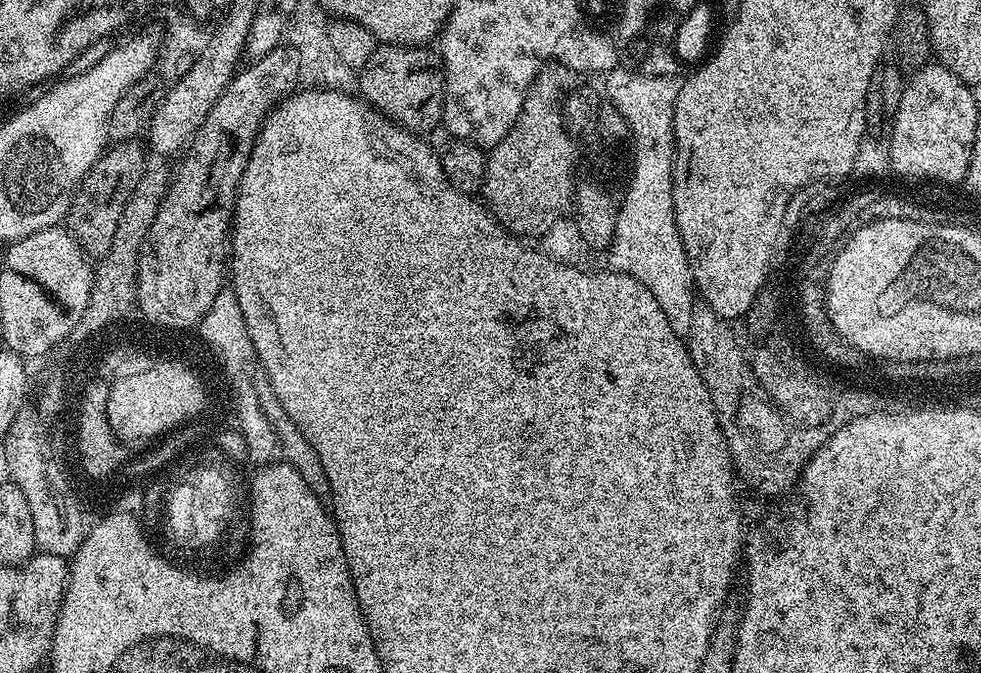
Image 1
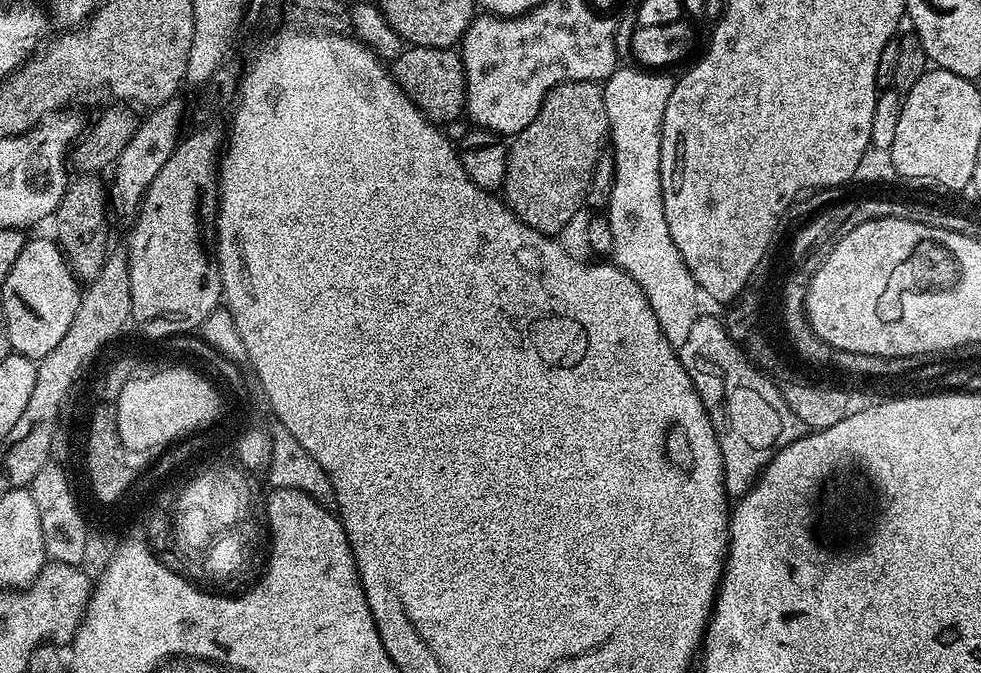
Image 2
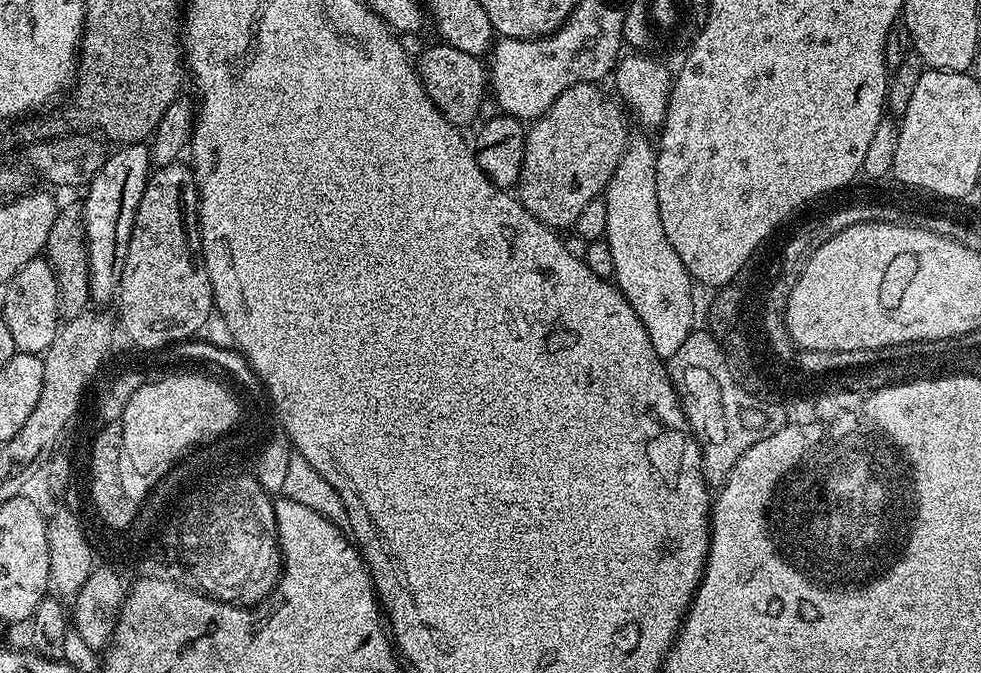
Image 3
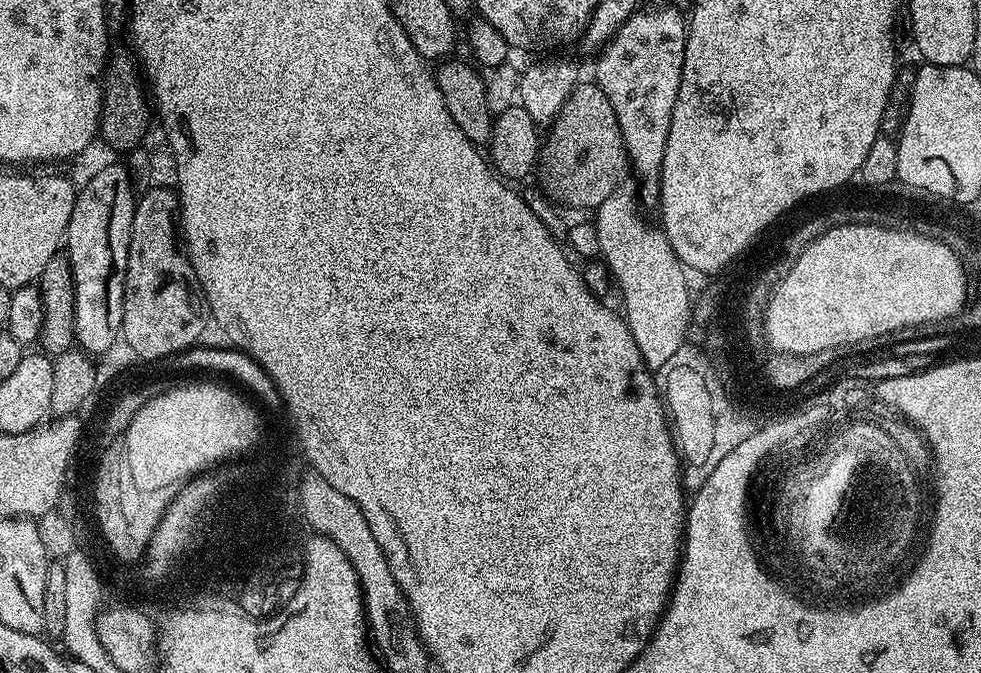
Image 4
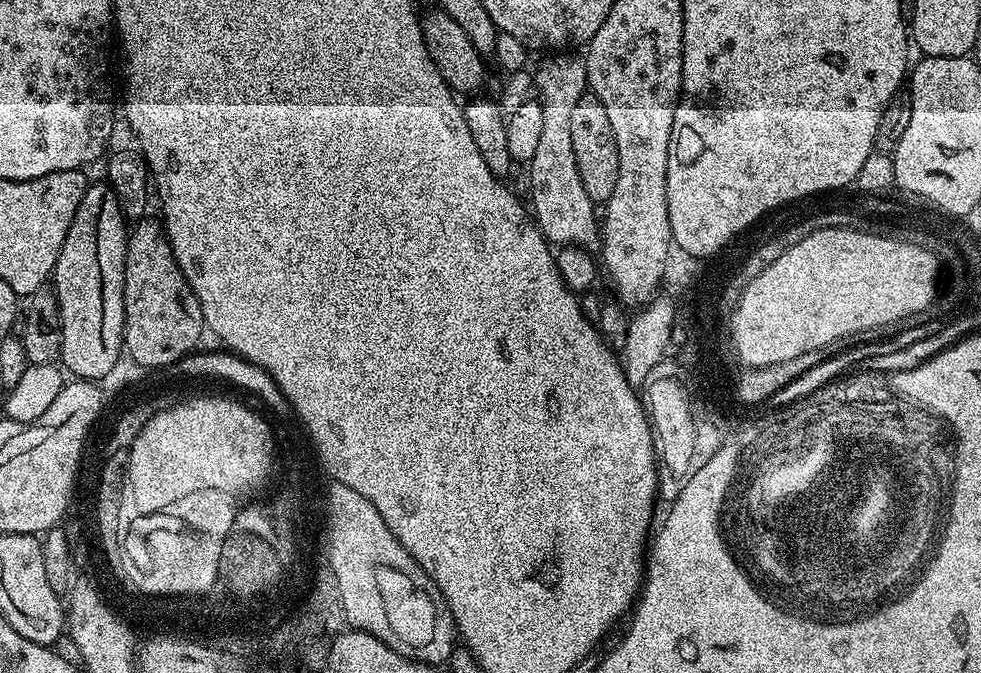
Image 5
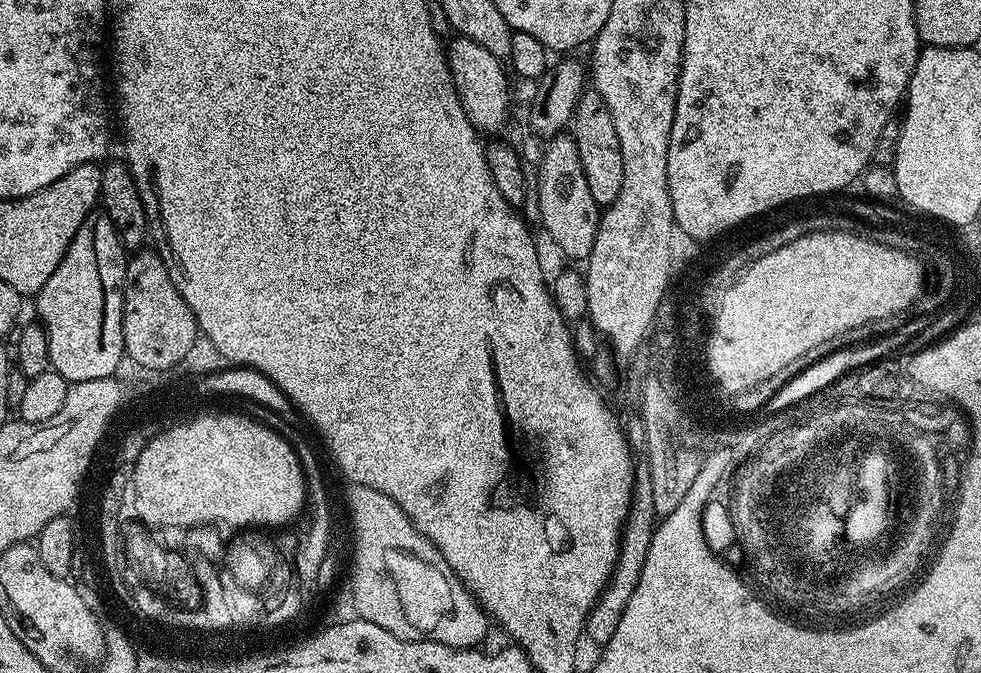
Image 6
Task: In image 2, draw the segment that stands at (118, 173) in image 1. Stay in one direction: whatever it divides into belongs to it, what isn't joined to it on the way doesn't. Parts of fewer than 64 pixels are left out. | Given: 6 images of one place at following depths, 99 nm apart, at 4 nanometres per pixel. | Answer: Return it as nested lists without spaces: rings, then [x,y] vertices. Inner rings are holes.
[[[80,174],[69,183],[64,197],[54,213],[56,234],[54,240],[64,253],[73,275],[80,282],[98,278],[110,251],[108,245],[108,216],[110,217],[110,192],[96,174]]]

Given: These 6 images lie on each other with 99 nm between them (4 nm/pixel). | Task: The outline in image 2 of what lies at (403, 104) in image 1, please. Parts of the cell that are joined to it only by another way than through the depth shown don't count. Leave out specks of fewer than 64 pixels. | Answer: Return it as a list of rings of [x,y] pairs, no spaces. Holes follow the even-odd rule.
[[[408,46],[399,57],[390,64],[390,75],[400,84],[405,96],[418,106],[421,117],[427,118],[433,125],[452,124],[459,116],[465,115],[464,107],[464,64],[460,61],[459,51],[452,48],[417,48]]]

